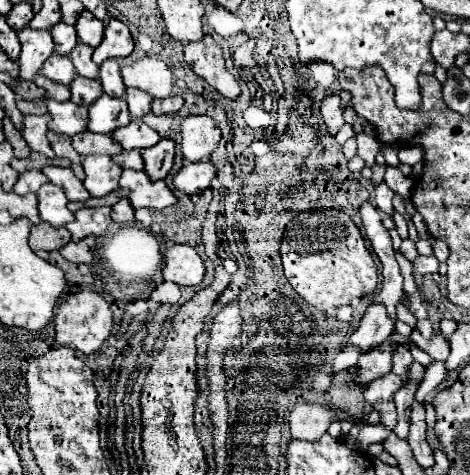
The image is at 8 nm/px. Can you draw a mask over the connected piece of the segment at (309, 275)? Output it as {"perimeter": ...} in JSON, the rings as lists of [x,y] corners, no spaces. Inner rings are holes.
{"perimeter":[[[310,209],[306,213],[292,215],[290,223],[284,229],[280,247],[282,269],[292,289],[322,313],[340,305],[350,305],[350,301],[356,297],[362,299],[366,295],[372,295],[376,287],[376,263],[364,245],[360,229],[346,213],[338,209]],[[304,259],[310,259],[310,271],[304,269],[304,265],[286,265],[288,261],[304,263]]]}

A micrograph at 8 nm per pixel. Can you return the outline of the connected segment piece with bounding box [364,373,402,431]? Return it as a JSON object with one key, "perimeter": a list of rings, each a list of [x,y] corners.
{"perimeter":[[[386,373],[384,377],[378,377],[364,387],[364,399],[374,407],[374,411],[380,413],[380,425],[390,431],[396,427],[396,407],[392,397],[400,387],[402,381],[394,373]]]}

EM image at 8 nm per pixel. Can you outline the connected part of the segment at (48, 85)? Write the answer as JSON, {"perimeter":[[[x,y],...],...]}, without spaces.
{"perimeter":[[[38,75],[38,77],[34,79],[34,83],[36,83],[38,87],[42,87],[42,89],[48,93],[48,97],[52,97],[52,99],[56,99],[56,101],[68,101],[68,99],[70,99],[70,89],[68,89],[68,87],[60,85],[60,83],[56,83],[56,81],[50,81],[50,79],[44,77],[44,75]]]}

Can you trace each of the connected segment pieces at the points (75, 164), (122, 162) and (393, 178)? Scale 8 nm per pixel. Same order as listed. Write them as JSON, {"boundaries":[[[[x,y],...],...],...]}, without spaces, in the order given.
{"boundaries":[[[[48,131],[48,141],[50,141],[50,147],[54,149],[56,157],[66,157],[66,159],[72,161],[70,169],[72,169],[74,175],[82,181],[82,179],[84,179],[82,157],[72,149],[72,145],[70,145],[70,137],[68,137],[68,135],[60,135],[60,133],[54,133],[54,131]]],[[[122,151],[122,153],[114,155],[112,159],[114,159],[114,163],[118,163],[122,169],[134,169],[134,171],[142,171],[142,169],[144,169],[140,151]]],[[[386,167],[386,177],[384,177],[384,181],[386,181],[386,185],[388,185],[394,193],[398,193],[398,195],[402,195],[402,197],[406,199],[406,211],[408,211],[410,215],[414,215],[416,211],[414,211],[414,207],[410,205],[410,195],[412,195],[414,181],[408,179],[408,177],[404,177],[404,175],[400,173],[400,169],[396,169],[396,167]]]]}

